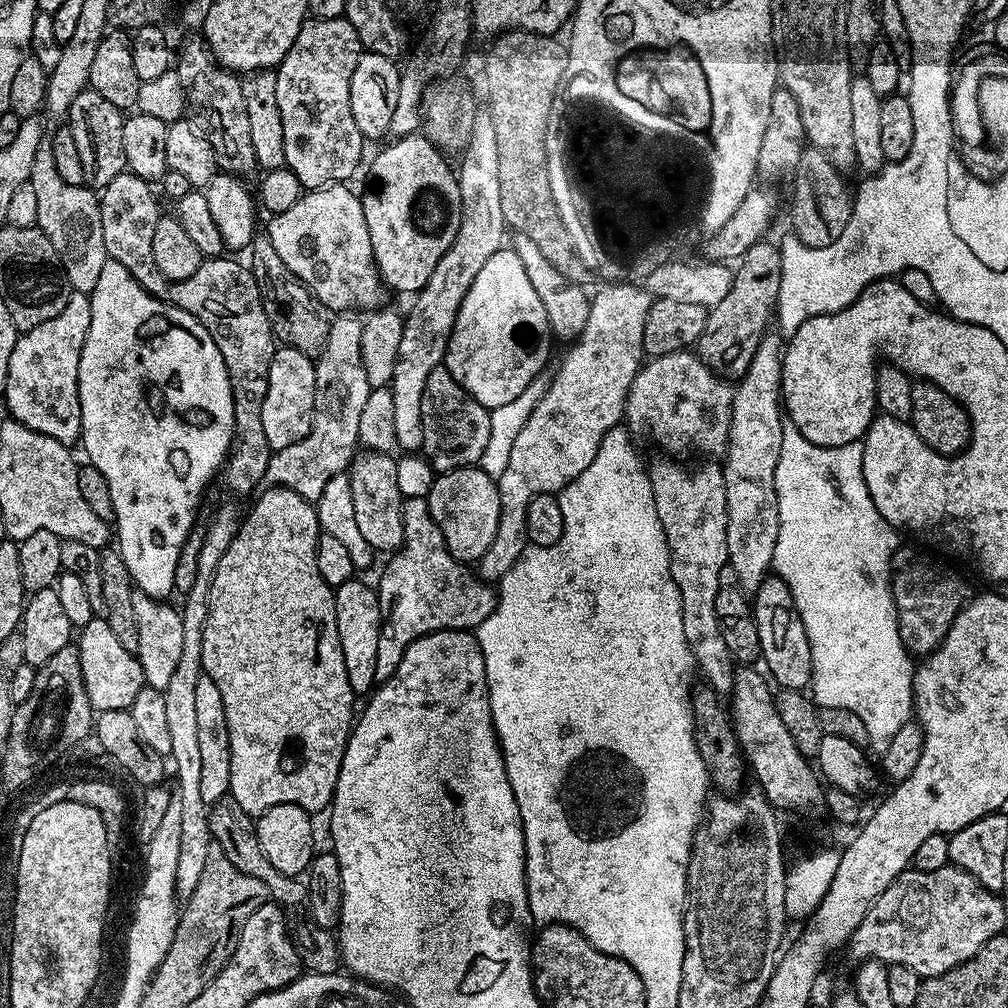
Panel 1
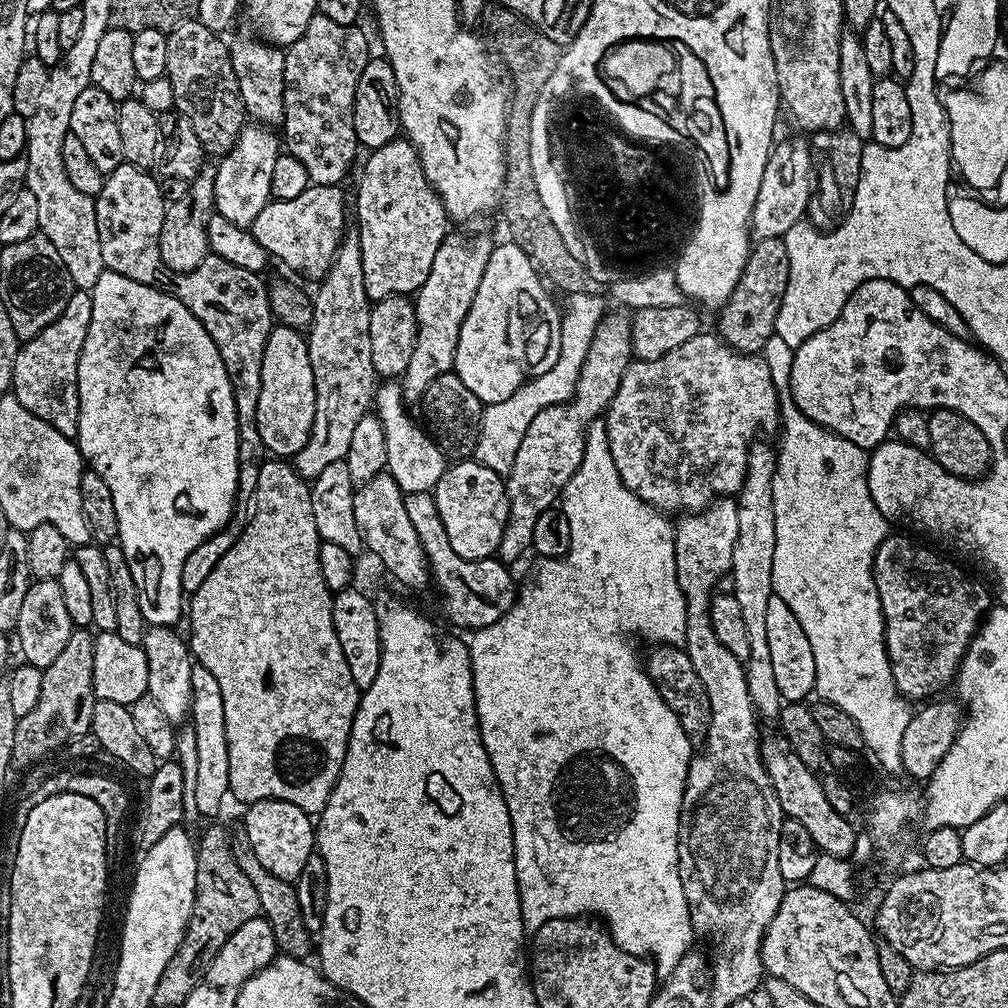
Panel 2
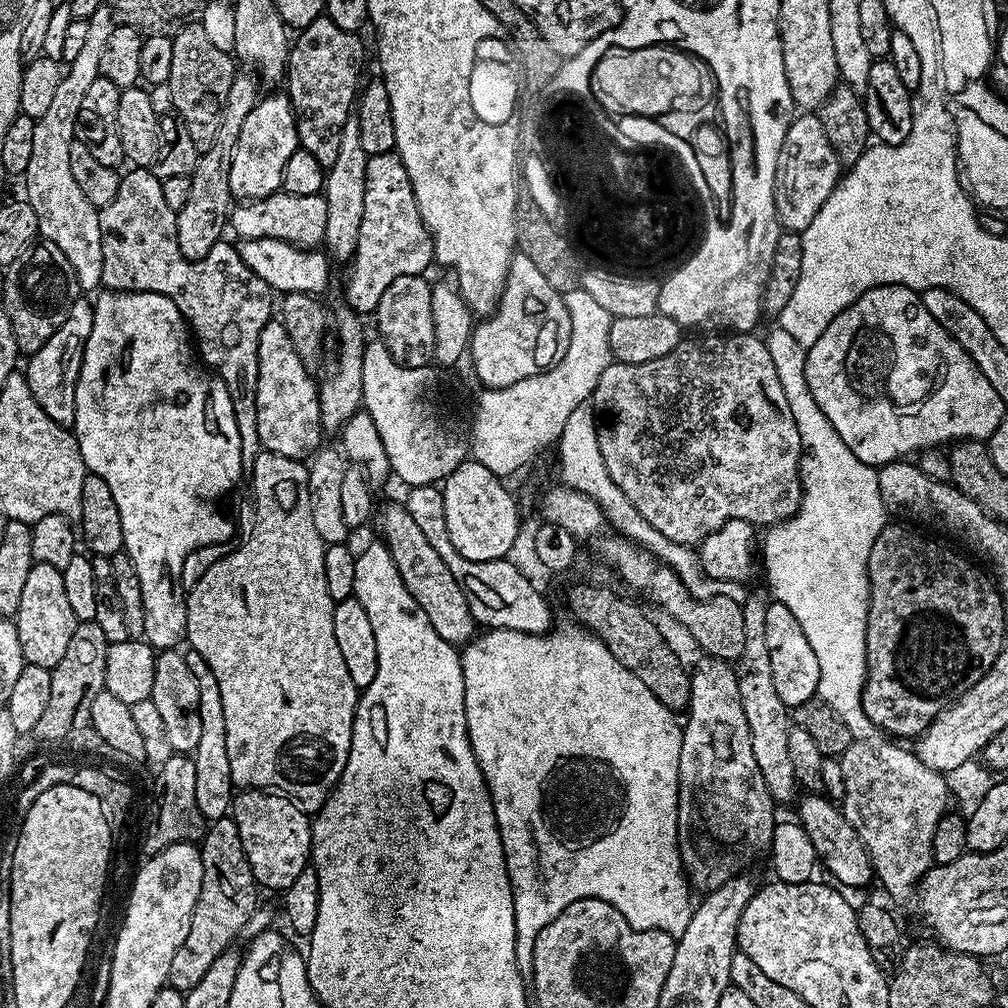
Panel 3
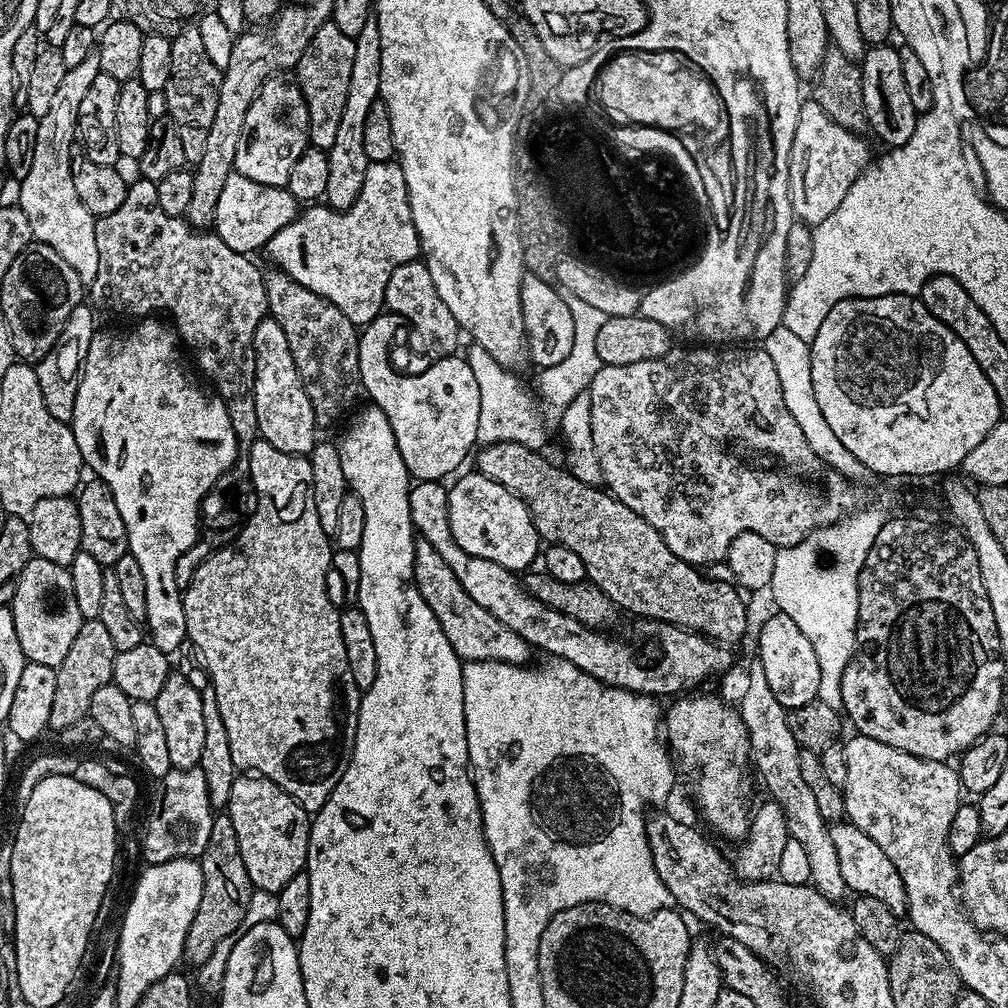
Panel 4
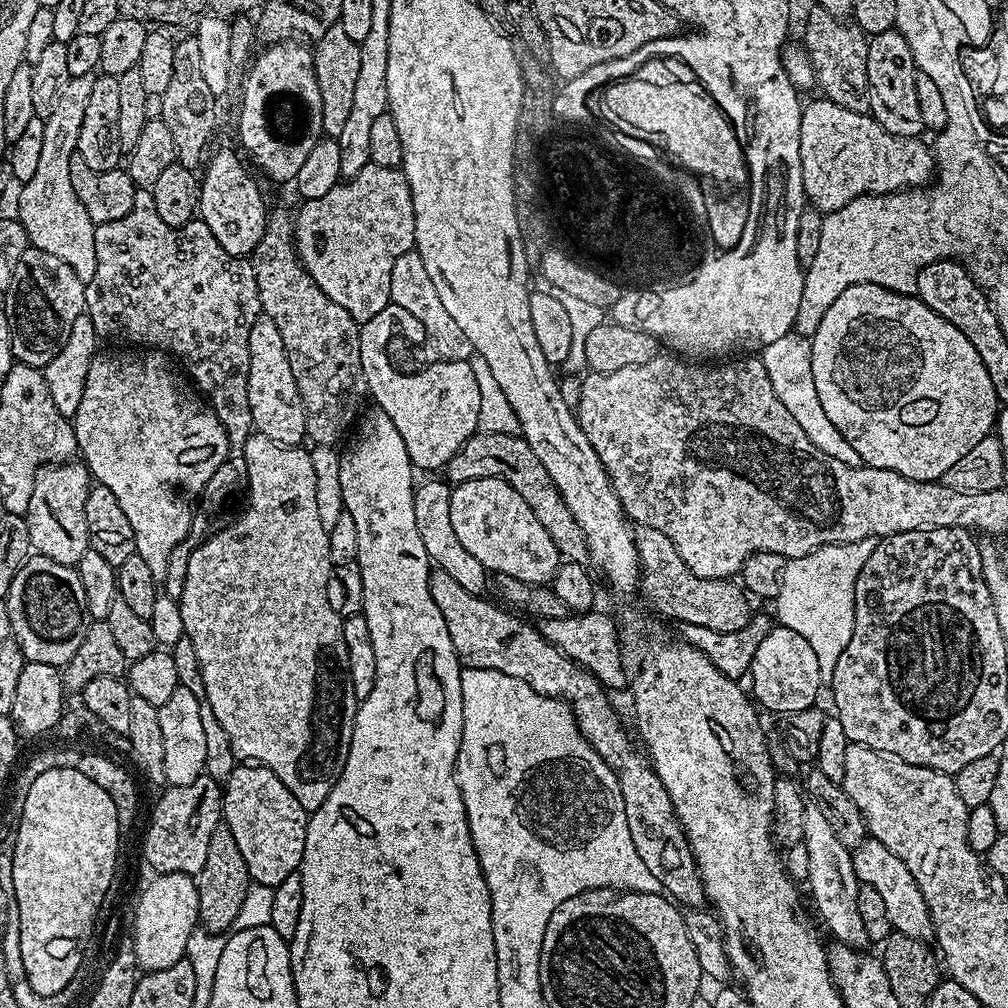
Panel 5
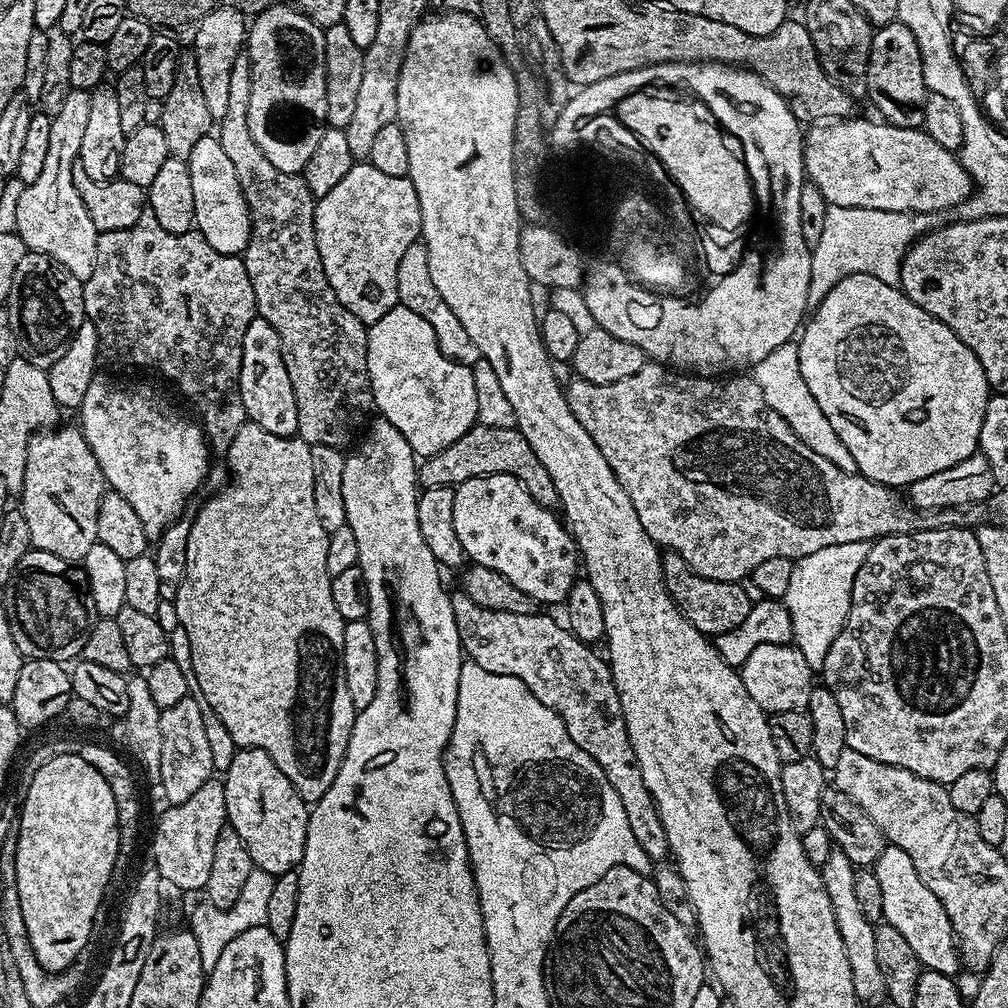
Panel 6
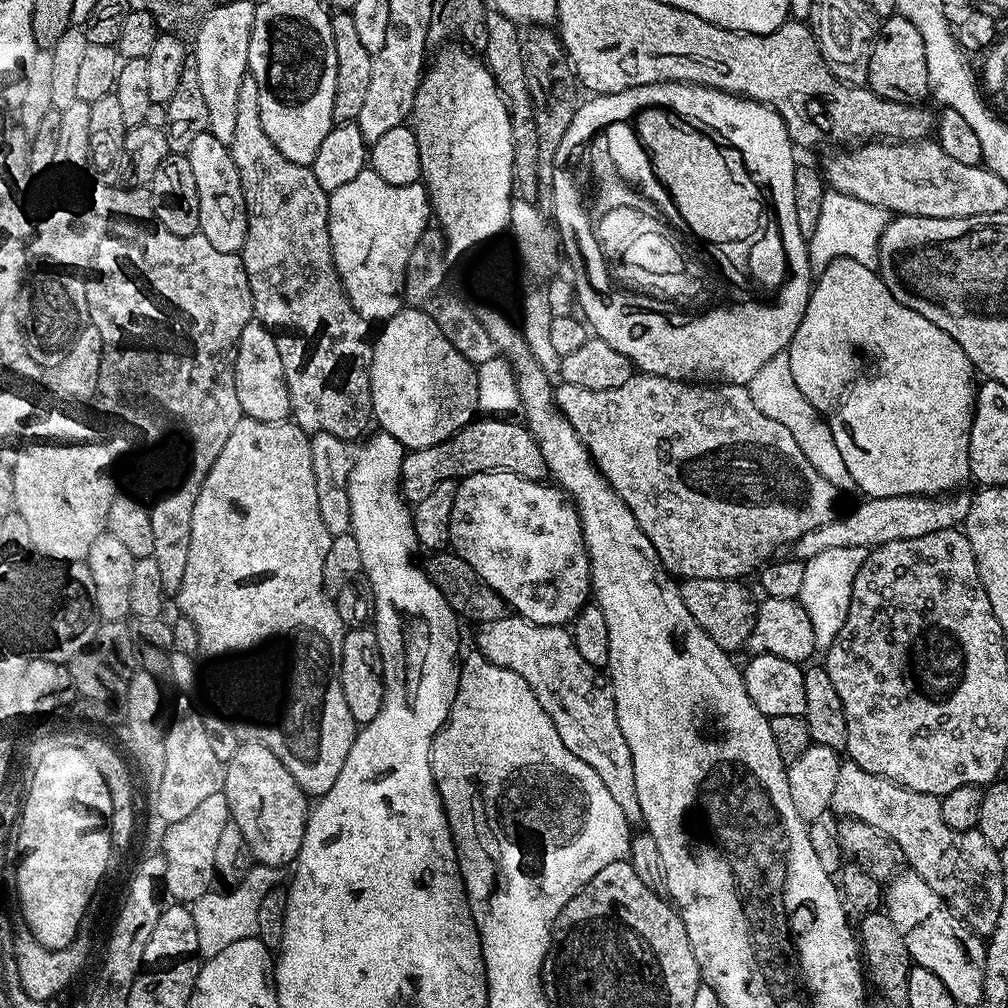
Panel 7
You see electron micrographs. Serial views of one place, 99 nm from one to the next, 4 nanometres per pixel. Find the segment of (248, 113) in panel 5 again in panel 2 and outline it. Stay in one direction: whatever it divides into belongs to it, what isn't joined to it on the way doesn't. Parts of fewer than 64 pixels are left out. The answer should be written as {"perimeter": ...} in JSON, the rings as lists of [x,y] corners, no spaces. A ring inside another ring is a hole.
{"perimeter":[[[255,122],[245,123],[235,146],[219,157],[215,165],[214,208],[222,218],[241,226],[250,226],[272,199],[270,177],[274,171],[274,162],[282,148],[277,133],[275,136],[272,132],[275,131]]]}

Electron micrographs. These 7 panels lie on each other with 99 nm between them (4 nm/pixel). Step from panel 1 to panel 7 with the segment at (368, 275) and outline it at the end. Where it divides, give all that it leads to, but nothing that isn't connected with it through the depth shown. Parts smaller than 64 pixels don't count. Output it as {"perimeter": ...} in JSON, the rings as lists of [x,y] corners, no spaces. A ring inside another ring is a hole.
{"perimeter":[[[206,131],[198,134],[198,138],[194,138],[194,142],[190,145],[190,150],[186,155],[190,162],[190,170],[194,170],[194,186],[198,186],[200,235],[209,240],[210,246],[214,246],[214,250],[239,253],[244,247],[244,239],[248,229],[248,211],[242,194],[242,182],[238,178],[238,166],[234,166],[231,147],[218,142],[218,138],[214,138],[212,132]]]}

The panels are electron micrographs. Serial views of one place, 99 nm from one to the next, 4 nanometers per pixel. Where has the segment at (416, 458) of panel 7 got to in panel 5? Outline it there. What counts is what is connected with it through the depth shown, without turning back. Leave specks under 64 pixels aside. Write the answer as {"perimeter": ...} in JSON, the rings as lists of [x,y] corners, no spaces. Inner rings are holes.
{"perimeter":[[[477,430],[472,437],[450,458],[450,462],[442,469],[449,485],[455,486],[462,482],[470,482],[474,478],[498,478],[504,480],[526,501],[526,506],[534,510],[534,518],[542,522],[546,534],[554,538],[554,546],[558,546],[561,557],[568,562],[580,562],[585,559],[584,535],[574,520],[574,514],[566,506],[558,486],[546,474],[546,466],[538,462],[538,454],[530,450],[524,437],[519,434],[494,434]]]}

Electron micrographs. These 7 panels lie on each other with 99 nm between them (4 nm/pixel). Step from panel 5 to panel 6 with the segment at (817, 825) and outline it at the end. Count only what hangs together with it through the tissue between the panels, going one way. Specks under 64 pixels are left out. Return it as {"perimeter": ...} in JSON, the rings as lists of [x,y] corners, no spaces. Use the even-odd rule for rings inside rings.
{"perimeter":[[[838,850],[825,858],[820,868],[820,877],[826,886],[826,894],[830,894],[830,906],[834,906],[834,920],[838,922],[838,932],[842,934],[842,944],[846,946],[846,958],[850,958],[850,972],[854,978],[854,994],[861,1005],[876,1004],[887,997],[886,982],[882,978],[882,970],[878,970],[878,957],[874,946],[874,924],[862,914],[861,903],[858,902],[854,890],[857,869]]]}

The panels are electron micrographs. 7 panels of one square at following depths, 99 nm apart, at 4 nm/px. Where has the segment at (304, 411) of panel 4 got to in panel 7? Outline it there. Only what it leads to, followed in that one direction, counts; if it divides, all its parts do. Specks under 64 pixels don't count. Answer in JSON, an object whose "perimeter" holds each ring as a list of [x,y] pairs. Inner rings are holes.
{"perimeter":[[[253,318],[242,330],[242,338],[238,338],[238,354],[236,355],[236,389],[238,402],[243,415],[254,418],[258,422],[278,422],[289,419],[291,395],[286,386],[286,378],[282,370],[282,358],[278,354],[276,339],[272,337],[271,328]]]}

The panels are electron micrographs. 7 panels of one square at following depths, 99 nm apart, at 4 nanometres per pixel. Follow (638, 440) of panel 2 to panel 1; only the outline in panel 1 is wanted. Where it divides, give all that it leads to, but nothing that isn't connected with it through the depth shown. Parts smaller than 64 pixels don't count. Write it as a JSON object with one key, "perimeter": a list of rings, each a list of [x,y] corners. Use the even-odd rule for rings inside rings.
{"perimeter":[[[685,350],[683,352],[671,352],[665,356],[649,359],[641,367],[640,373],[634,378],[630,386],[628,401],[624,407],[624,420],[627,427],[633,433],[639,434],[644,427],[652,431],[652,436],[665,448],[665,453],[676,454],[689,444],[700,452],[725,451],[728,442],[728,431],[730,430],[730,418],[732,417],[732,393],[733,385],[729,381],[715,376],[715,374],[700,361],[695,351]]]}

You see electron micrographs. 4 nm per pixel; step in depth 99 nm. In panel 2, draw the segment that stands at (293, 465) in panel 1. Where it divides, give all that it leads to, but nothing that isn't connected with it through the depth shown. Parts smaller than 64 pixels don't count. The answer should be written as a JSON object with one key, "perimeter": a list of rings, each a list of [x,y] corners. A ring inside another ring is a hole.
{"perimeter":[[[345,231],[336,249],[336,259],[317,288],[320,289],[314,292],[312,302],[312,326],[306,332],[316,391],[314,426],[306,446],[294,458],[296,471],[309,482],[322,474],[330,462],[342,460],[350,450],[354,426],[369,415],[378,384],[374,358],[370,358],[372,304],[364,285],[359,231]]]}

